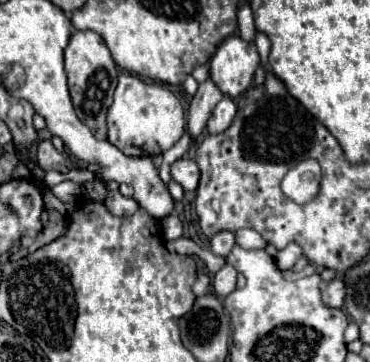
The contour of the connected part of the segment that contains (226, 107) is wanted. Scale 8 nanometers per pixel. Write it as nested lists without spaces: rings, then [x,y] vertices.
[[[230,97],[222,99],[214,107],[214,111],[212,111],[210,119],[208,119],[208,125],[206,125],[208,133],[220,133],[220,131],[224,131],[224,127],[228,127],[228,123],[232,123],[234,115],[236,115],[236,103]]]

